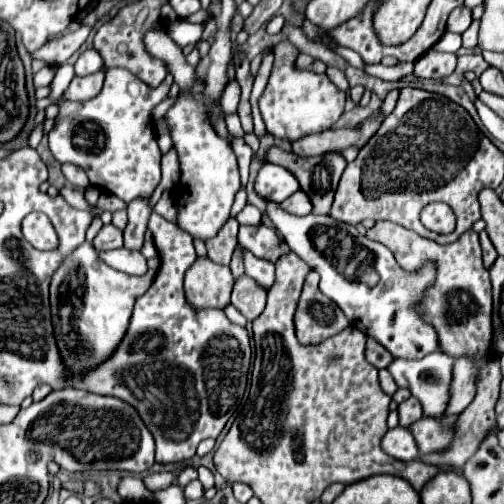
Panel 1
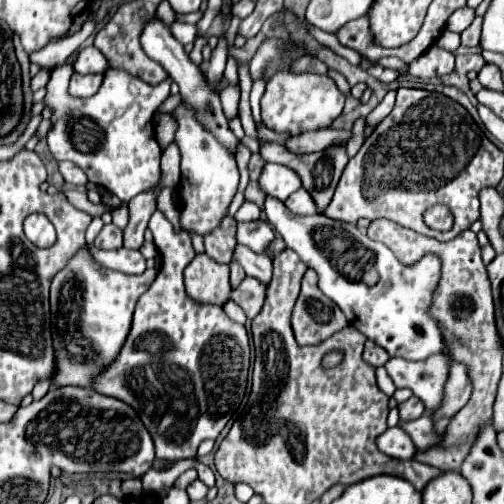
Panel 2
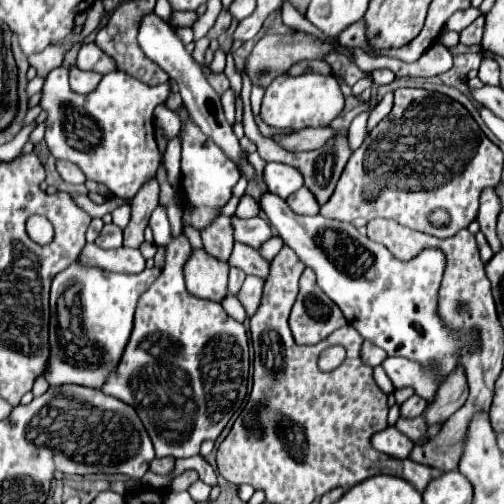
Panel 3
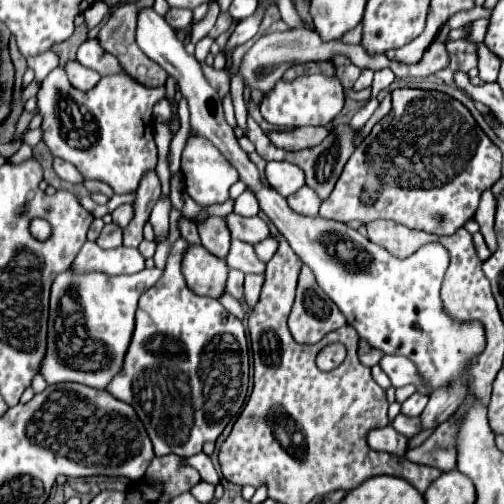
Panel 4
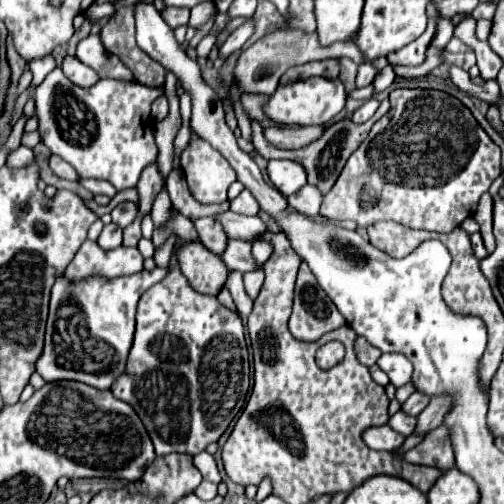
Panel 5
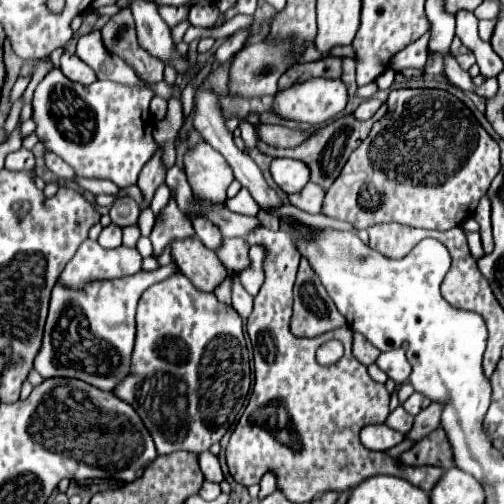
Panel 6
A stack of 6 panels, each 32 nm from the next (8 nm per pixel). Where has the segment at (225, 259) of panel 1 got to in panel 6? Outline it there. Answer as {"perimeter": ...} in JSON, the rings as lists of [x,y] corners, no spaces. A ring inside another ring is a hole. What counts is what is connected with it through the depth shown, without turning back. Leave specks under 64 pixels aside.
{"perimeter":[[[196,218],[192,222],[194,230],[196,230],[196,238],[202,240],[210,250],[216,250],[220,246],[220,240],[222,240],[222,234],[220,230],[216,228],[216,224],[212,224],[210,220],[206,218]]]}

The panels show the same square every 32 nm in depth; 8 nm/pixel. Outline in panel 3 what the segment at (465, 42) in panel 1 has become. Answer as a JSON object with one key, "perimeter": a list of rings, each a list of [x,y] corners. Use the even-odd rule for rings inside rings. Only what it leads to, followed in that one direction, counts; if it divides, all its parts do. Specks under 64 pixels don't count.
{"perimeter":[[[484,16],[476,18],[468,28],[462,30],[460,42],[464,42],[464,44],[480,44],[482,42],[482,34],[484,34]]]}

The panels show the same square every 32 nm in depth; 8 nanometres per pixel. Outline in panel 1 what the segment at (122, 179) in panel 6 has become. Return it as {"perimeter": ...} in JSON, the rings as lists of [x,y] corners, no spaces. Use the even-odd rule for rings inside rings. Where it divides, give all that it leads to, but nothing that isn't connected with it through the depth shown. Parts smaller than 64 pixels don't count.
{"perimeter":[[[58,66],[54,80],[50,82],[48,98],[52,100],[52,104],[58,106],[56,126],[48,134],[50,152],[54,154],[54,158],[58,162],[72,162],[72,164],[84,168],[84,172],[90,178],[90,184],[118,196],[124,202],[130,202],[136,196],[150,196],[160,182],[160,158],[162,158],[162,152],[156,144],[154,130],[150,128],[152,108],[158,106],[168,96],[170,86],[172,86],[170,73],[168,72],[164,82],[156,88],[150,88],[148,84],[138,80],[138,90],[136,90],[136,76],[132,76],[132,74],[110,74],[108,76],[108,102],[100,102],[100,114],[98,114],[98,108],[90,108],[88,102],[64,100],[64,92],[66,92],[70,80],[72,80],[72,66],[66,66],[66,68]]]}

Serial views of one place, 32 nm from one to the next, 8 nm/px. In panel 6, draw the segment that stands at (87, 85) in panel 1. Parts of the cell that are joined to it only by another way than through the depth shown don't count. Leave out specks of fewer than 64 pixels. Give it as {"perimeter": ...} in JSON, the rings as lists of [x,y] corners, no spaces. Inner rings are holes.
{"perimeter":[[[64,52],[60,58],[60,70],[72,80],[72,82],[80,82],[80,84],[92,84],[96,80],[94,70],[84,64],[76,54]]]}

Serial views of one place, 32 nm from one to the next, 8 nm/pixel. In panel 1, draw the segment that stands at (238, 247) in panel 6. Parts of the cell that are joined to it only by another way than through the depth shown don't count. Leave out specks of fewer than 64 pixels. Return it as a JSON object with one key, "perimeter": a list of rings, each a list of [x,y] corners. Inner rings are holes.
{"perimeter":[[[242,248],[242,262],[244,262],[246,274],[250,278],[254,278],[266,290],[272,286],[272,280],[274,280],[274,264],[270,260],[252,256],[252,252],[248,252],[248,248]]]}

